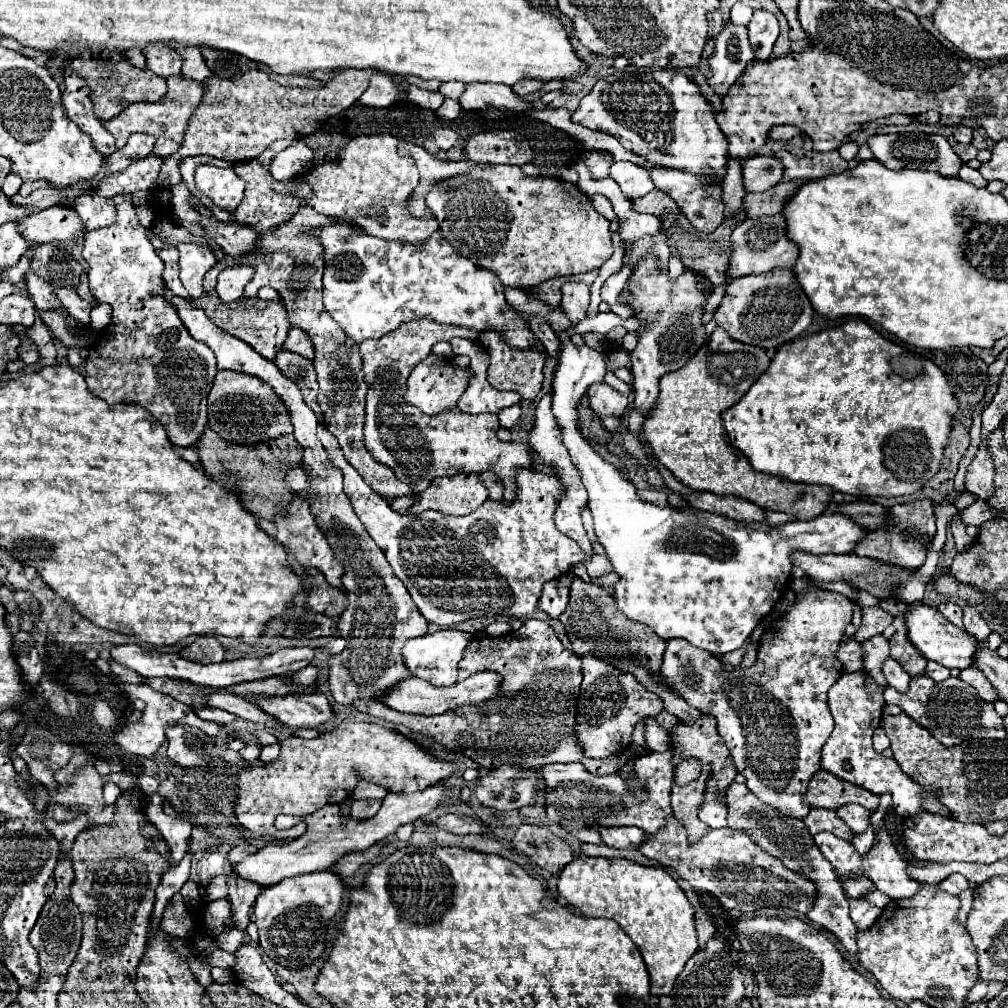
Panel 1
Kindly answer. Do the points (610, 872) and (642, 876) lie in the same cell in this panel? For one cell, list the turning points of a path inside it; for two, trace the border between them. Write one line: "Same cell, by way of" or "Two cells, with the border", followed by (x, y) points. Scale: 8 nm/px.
Same cell, by way of (642, 884)

